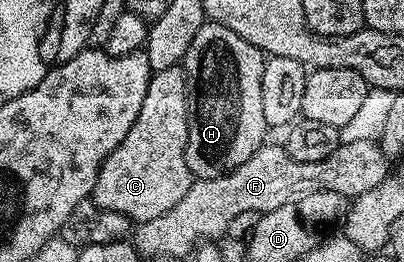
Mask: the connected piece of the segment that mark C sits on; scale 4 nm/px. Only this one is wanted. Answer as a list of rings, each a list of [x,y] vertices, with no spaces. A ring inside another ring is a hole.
[[[182,64],[173,67],[165,67],[165,71],[157,71],[151,74],[151,82],[145,91],[145,99],[141,102],[141,111],[137,111],[137,119],[133,119],[133,127],[129,127],[129,135],[125,135],[125,139],[121,139],[121,143],[117,146],[108,157],[103,161],[103,166],[99,168],[99,174],[95,180],[95,186],[91,192],[90,200],[97,203],[97,207],[101,207],[105,211],[117,211],[121,215],[125,215],[132,223],[142,223],[149,219],[157,219],[157,215],[165,215],[165,211],[169,211],[169,207],[173,207],[178,203],[185,191],[189,191],[192,183],[191,172],[187,166],[185,159],[185,147],[187,146],[187,80],[183,74]]]

